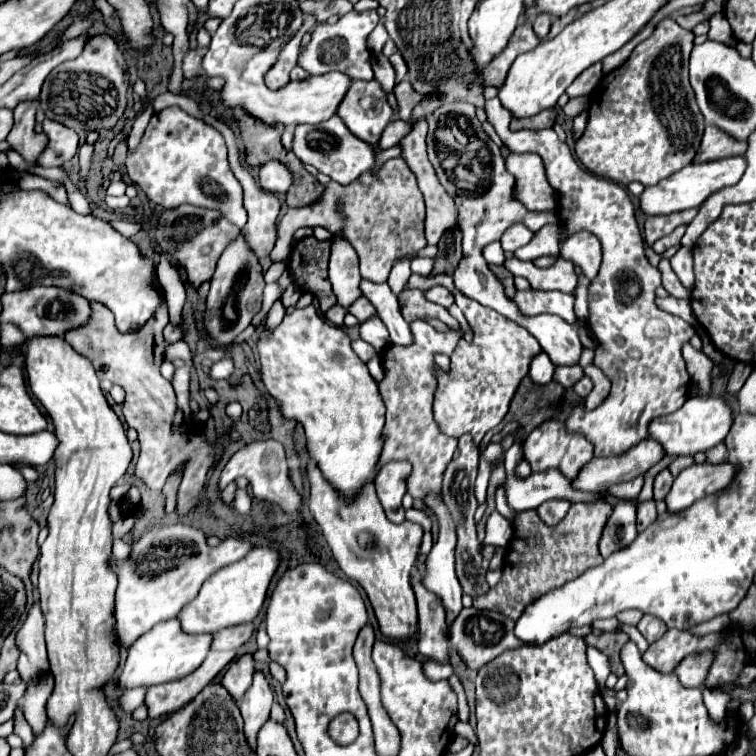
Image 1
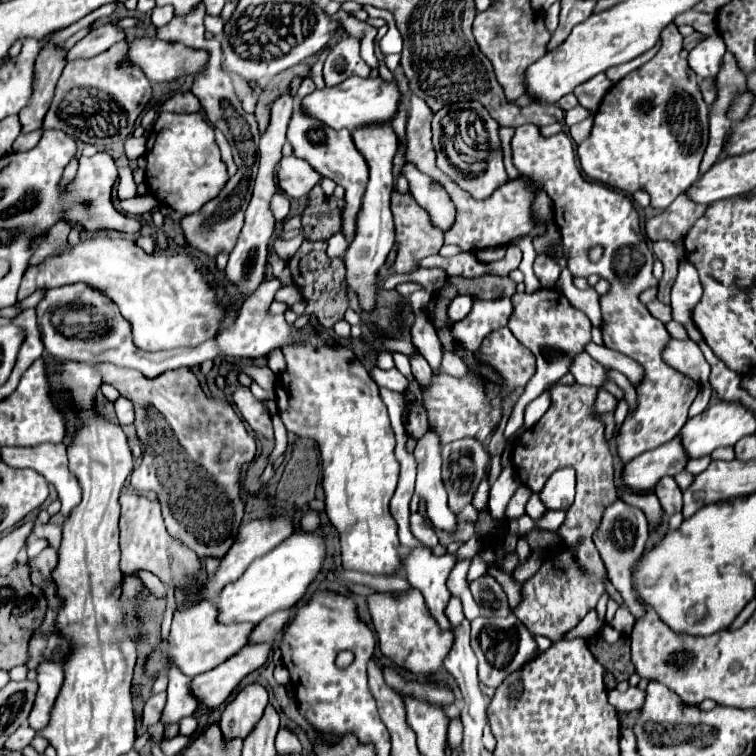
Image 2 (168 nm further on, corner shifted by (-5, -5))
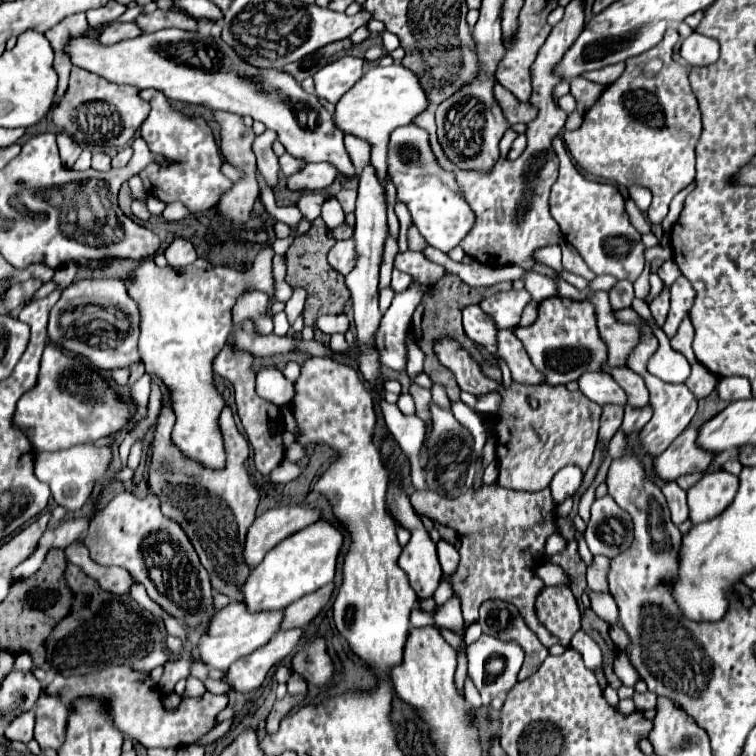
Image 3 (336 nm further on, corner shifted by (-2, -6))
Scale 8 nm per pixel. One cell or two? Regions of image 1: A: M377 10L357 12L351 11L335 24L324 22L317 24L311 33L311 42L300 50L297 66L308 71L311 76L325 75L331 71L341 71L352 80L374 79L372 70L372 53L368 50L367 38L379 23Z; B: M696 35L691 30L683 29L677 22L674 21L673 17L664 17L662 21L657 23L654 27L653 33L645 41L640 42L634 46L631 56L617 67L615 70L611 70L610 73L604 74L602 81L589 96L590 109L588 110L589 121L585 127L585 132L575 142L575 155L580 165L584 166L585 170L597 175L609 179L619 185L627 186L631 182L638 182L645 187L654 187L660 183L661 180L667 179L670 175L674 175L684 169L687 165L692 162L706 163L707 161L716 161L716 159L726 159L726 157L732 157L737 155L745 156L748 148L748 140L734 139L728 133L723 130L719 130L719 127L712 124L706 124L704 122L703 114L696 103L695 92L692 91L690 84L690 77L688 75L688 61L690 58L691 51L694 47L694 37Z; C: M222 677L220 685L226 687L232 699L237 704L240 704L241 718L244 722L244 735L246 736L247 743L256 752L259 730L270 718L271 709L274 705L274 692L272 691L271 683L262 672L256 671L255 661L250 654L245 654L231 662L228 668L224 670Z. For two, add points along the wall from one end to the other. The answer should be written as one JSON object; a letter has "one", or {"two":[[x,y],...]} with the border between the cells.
{"A":"one","B":{"two":[[707,125],[703,129],[700,143],[693,157],[694,161]]},"C":{"two":[[256,671],[253,674],[252,683],[243,693],[239,701],[240,703]]}}

